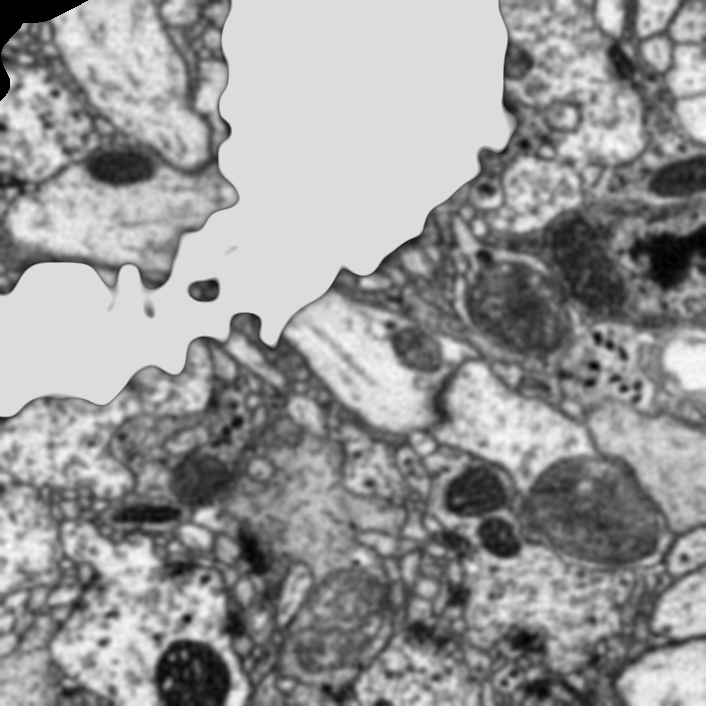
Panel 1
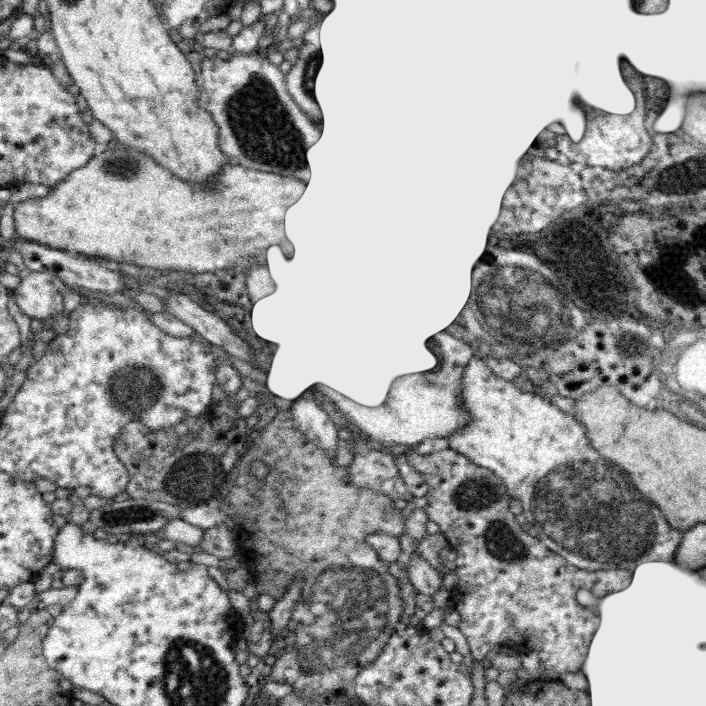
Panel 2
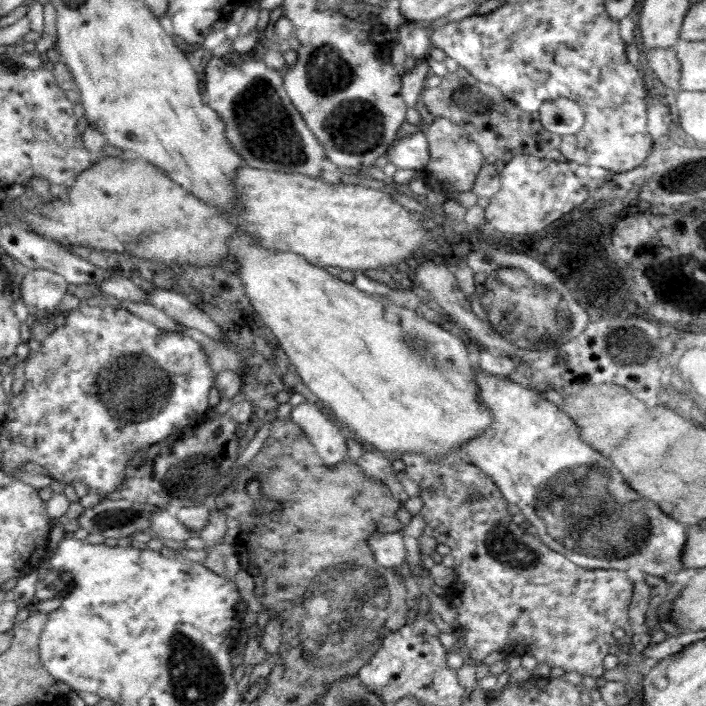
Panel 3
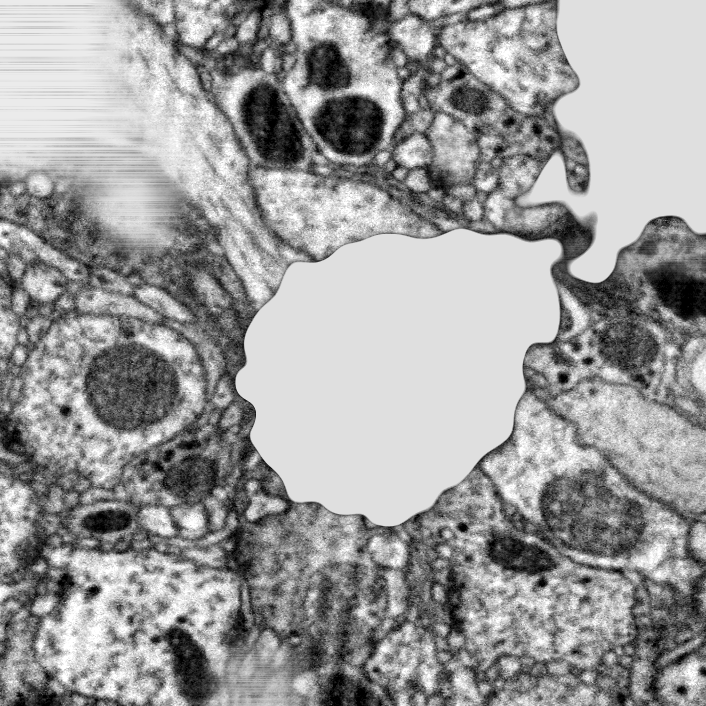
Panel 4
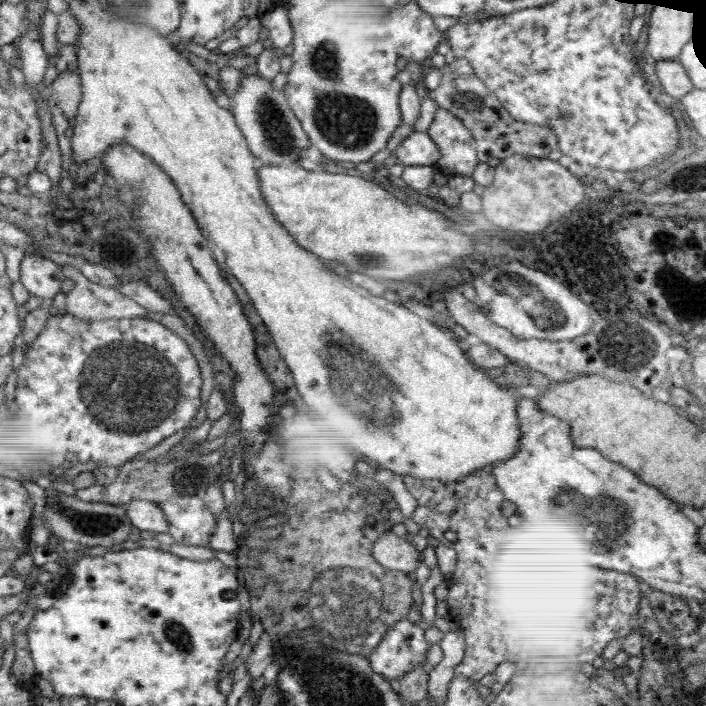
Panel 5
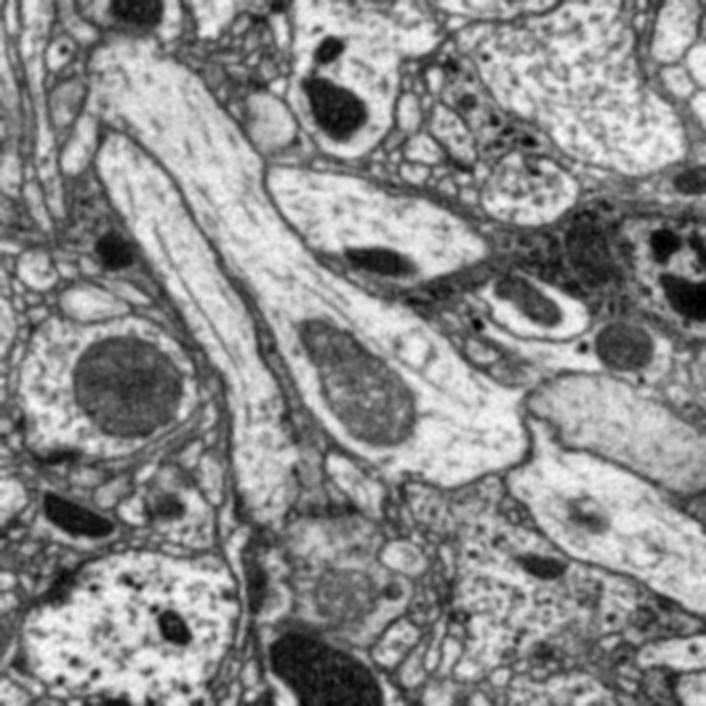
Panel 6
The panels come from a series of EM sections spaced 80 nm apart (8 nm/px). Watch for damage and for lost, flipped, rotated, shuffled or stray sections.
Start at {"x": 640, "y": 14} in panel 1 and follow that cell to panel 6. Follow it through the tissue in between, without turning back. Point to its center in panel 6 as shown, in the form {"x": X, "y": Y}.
{"x": 678, "y": 25}

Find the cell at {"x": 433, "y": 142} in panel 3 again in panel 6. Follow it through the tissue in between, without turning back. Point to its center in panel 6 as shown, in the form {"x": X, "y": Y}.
{"x": 446, "y": 126}

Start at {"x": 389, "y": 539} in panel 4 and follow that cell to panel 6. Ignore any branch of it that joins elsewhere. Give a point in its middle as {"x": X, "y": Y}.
{"x": 401, "y": 556}

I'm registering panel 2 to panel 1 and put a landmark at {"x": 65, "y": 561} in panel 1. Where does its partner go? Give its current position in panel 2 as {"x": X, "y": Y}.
{"x": 65, "y": 561}

